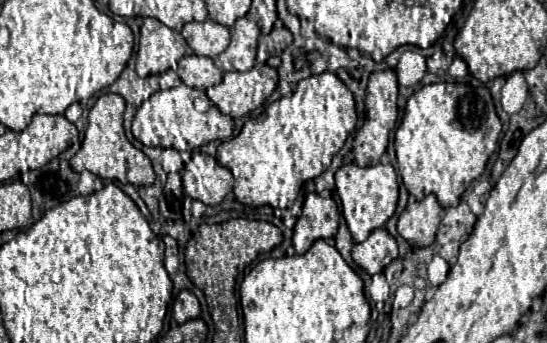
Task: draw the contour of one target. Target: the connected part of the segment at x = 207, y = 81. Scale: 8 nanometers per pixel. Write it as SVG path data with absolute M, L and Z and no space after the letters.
M195 54L181 58L177 74L187 86L197 90L207 90L209 86L219 84L223 78L223 72L213 64L211 58L203 58Z

